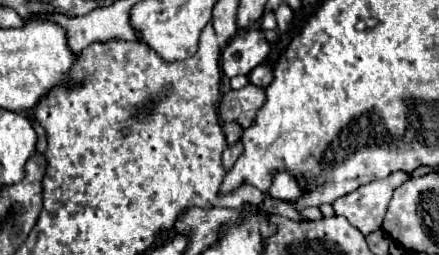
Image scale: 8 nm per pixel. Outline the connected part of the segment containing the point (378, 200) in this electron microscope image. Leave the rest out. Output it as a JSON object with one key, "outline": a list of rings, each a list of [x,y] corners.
{"outline":[[[393,172],[383,180],[375,180],[373,184],[361,186],[357,192],[341,196],[333,202],[333,208],[367,236],[381,228],[393,190],[405,184],[409,178],[409,172]]]}

